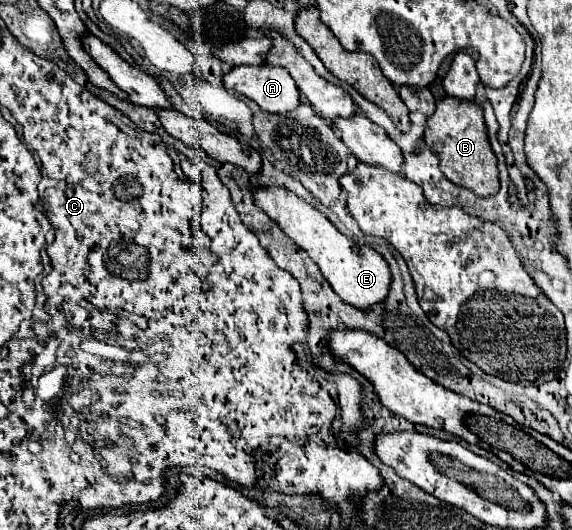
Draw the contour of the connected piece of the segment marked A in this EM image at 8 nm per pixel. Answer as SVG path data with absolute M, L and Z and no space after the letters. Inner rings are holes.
M234 66L224 76L224 88L254 100L264 112L272 114L290 112L300 104L294 78L288 70L276 66Z

